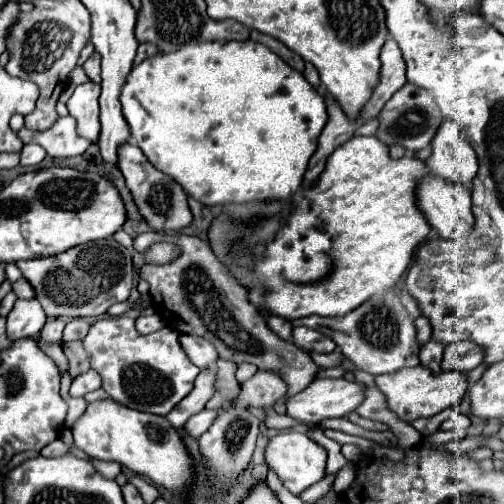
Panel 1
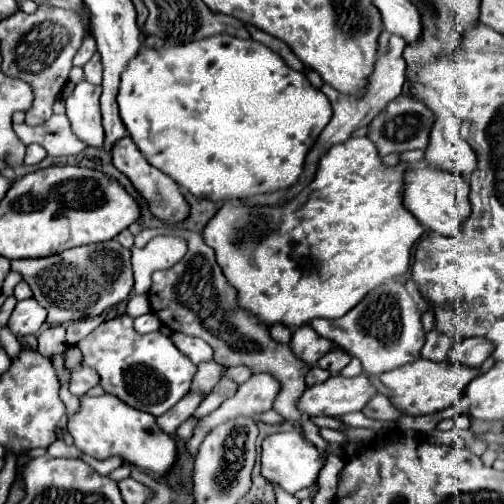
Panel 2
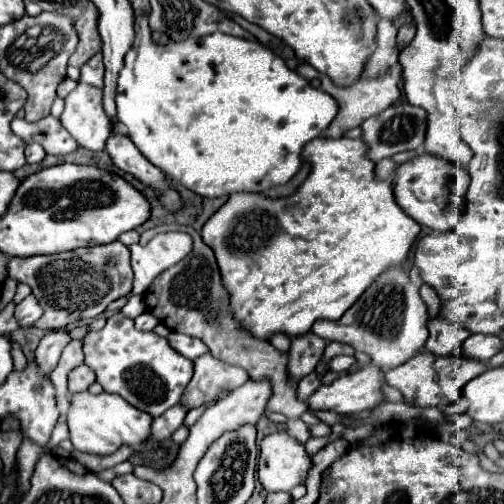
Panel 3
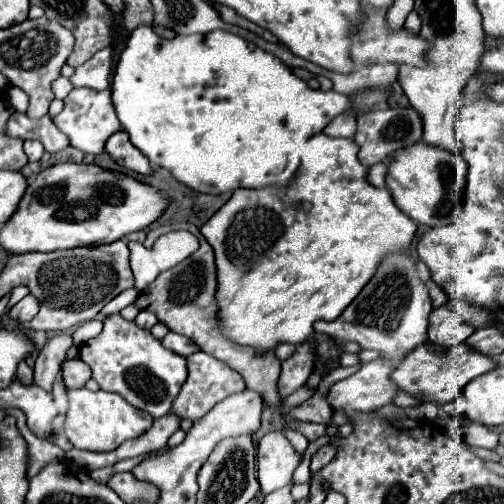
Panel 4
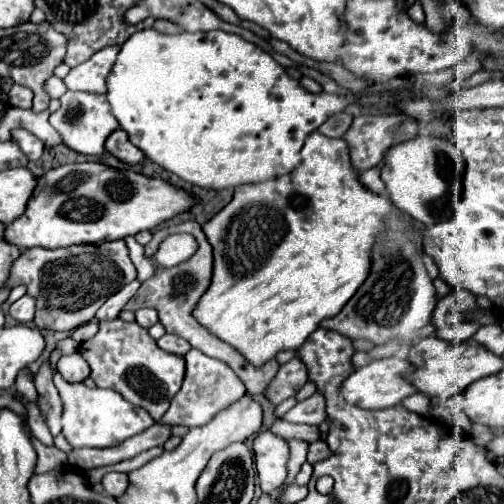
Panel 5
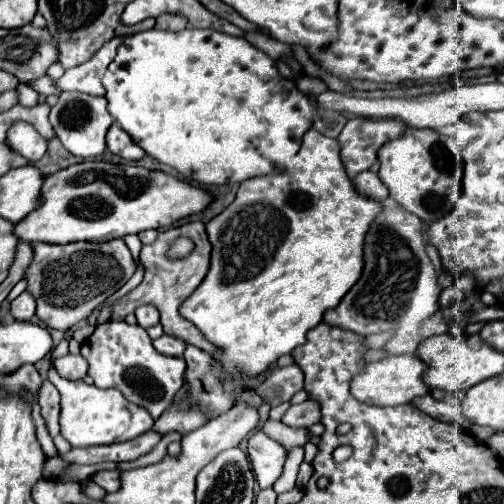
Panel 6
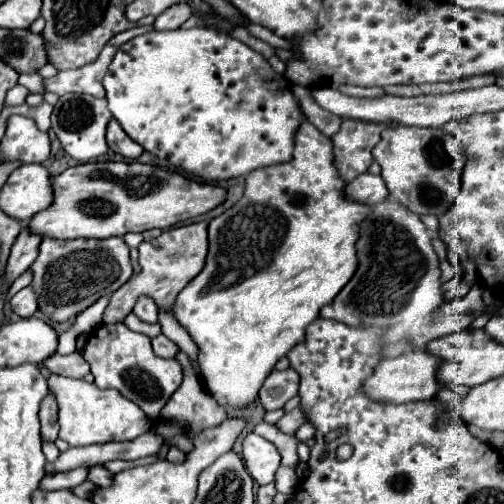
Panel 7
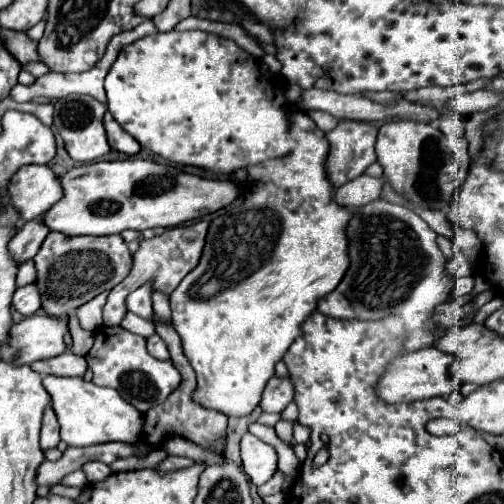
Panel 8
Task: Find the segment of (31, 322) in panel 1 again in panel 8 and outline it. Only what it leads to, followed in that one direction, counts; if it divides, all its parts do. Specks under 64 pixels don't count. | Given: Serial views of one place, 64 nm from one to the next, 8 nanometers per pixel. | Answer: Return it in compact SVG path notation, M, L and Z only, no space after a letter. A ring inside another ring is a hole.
M28 284L24 288L18 288L12 298L12 306L22 314L22 316L32 316L40 310L40 294L34 284Z

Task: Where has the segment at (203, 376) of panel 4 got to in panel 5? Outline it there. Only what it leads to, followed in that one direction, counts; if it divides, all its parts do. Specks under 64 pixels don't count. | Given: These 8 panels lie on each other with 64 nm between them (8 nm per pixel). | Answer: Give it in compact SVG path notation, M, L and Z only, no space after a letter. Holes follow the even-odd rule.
M190 350L186 356L186 378L184 384L180 388L180 392L174 396L168 412L162 416L160 422L164 424L186 424L190 428L194 426L202 426L208 420L212 420L212 416L216 412L220 412L220 408L226 408L228 404L232 404L234 400L238 400L240 396L246 394L246 388L242 384L242 380L232 372L232 368L216 358L210 358L206 354L202 354L200 350Z

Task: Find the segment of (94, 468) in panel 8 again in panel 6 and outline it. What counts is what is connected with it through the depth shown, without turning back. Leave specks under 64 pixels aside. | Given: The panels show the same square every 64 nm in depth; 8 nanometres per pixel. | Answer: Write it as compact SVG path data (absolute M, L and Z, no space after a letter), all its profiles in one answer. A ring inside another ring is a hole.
M100 470L92 478L98 486L102 486L106 492L118 492L120 490L120 472L118 470Z

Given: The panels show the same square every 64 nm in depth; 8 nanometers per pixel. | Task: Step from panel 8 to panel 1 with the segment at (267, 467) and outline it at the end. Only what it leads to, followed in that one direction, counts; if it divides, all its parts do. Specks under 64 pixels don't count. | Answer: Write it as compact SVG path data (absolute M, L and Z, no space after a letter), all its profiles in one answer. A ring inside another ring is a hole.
M286 432L278 434L270 440L266 448L266 464L282 478L284 486L294 494L300 496L306 488L320 482L326 476L326 450L300 432Z

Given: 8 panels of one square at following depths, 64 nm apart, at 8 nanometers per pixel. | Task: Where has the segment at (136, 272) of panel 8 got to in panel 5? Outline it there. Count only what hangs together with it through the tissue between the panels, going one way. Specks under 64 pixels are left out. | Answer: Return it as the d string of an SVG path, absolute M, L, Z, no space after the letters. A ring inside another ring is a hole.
M190 220L190 222L174 224L172 228L154 230L154 232L152 232L152 240L146 244L146 256L150 256L150 254L154 254L154 252L158 250L158 244L160 244L160 240L162 240L162 232L190 232L190 234L198 240L198 252L196 252L188 262L178 264L178 266L174 266L174 268L162 268L162 270L158 270L150 280L142 282L140 290L136 292L136 296L126 304L126 310L134 310L134 312L136 312L136 310L140 310L140 308L154 308L154 310L158 312L158 318L160 318L160 322L164 324L164 328L166 328L168 334L182 336L182 338L186 338L186 340L192 344L192 348L198 348L200 352L204 352L204 354L208 354L208 356L212 356L212 358L218 358L218 360L226 362L226 364L236 372L236 376L244 382L244 386L246 386L246 390L248 390L250 394L264 394L266 388L268 388L268 384L270 384L272 378L276 376L280 364L278 364L274 358L268 360L264 366L254 366L254 364L250 364L236 348L232 348L232 346L228 346L226 342L222 342L220 338L216 338L208 328L204 328L204 326L192 316L194 308L198 306L200 298L206 294L206 290L208 290L208 286L210 286L210 282L212 282L212 246L210 246L210 242L208 242L206 236L204 236L202 226L200 226L198 222L192 222L192 220Z

